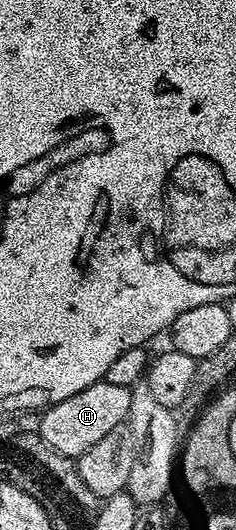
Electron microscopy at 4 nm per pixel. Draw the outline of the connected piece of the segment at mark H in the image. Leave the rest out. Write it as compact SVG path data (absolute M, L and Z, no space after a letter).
M105 380L89 384L89 388L81 388L81 392L69 396L69 400L61 400L42 411L40 418L43 419L37 425L37 432L52 448L57 448L57 452L77 460L112 428L127 422L132 393L130 386L121 388L118 384L109 384Z

